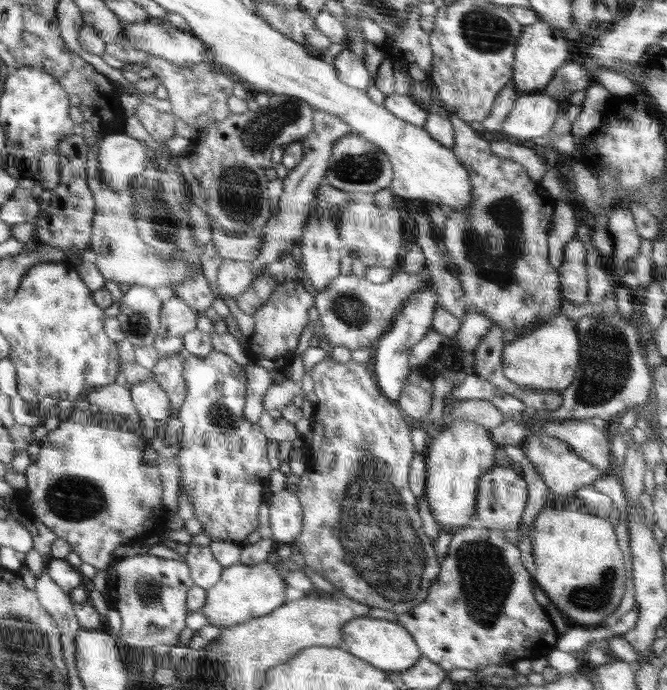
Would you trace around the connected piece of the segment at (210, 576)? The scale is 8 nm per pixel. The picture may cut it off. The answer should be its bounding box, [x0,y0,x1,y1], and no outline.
[184,544,223,588]

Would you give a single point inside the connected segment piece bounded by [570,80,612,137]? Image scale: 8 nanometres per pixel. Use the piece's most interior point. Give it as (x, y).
(593, 107)

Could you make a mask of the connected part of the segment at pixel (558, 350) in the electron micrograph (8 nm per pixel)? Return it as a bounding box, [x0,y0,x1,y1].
[501,312,580,392]

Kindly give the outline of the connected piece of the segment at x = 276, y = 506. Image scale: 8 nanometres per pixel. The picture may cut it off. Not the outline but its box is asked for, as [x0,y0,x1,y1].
[269,489,303,544]

